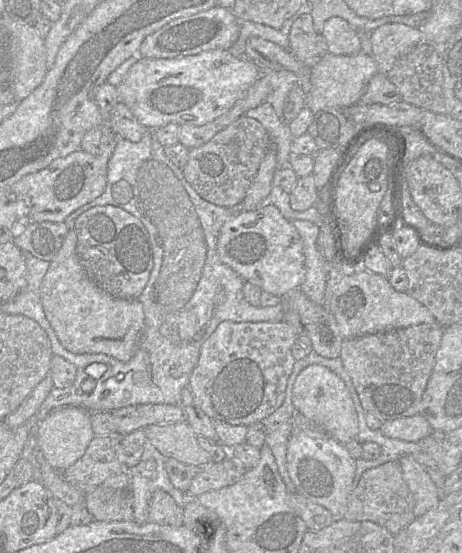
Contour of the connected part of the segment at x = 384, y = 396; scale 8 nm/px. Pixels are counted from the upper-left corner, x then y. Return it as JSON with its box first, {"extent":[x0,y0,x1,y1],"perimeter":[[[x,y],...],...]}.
{"extent":[339,322,444,420],"perimeter":[[[434,322],[344,339],[339,357],[363,409],[383,420],[418,414],[443,334],[444,326]]]}

